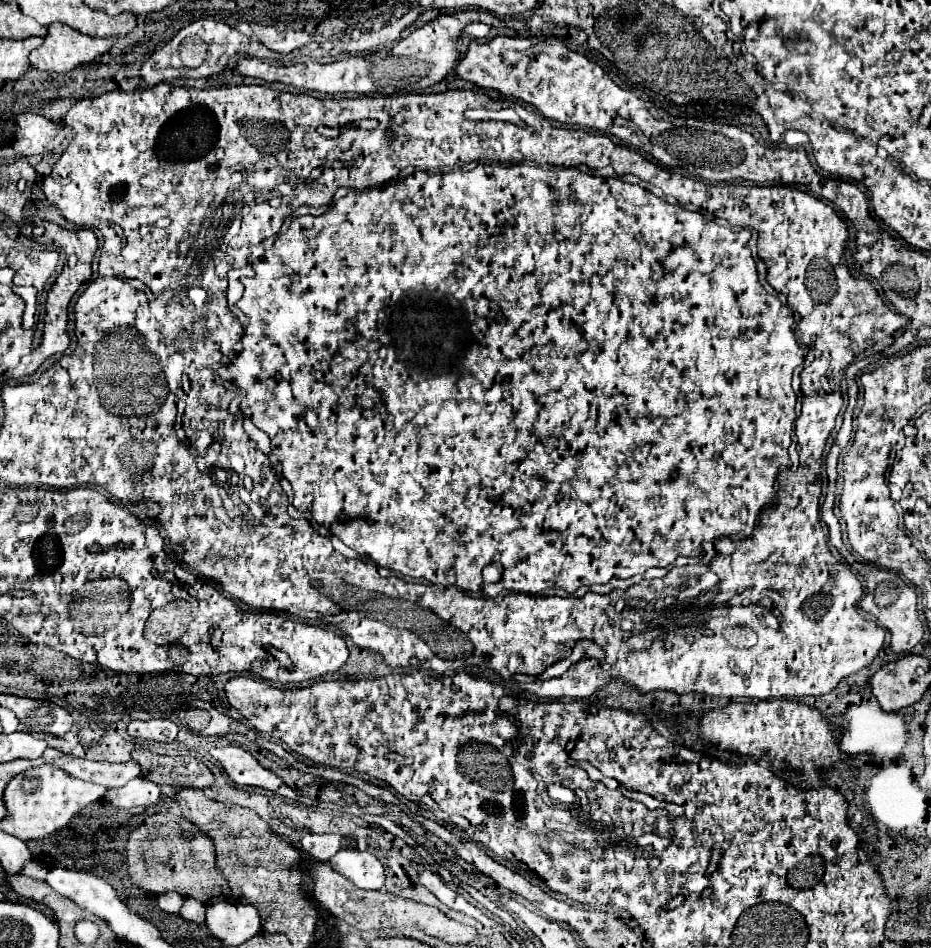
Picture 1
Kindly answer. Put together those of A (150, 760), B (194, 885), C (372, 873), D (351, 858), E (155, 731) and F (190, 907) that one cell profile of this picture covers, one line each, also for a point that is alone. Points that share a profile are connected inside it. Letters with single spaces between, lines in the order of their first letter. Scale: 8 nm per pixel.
A
B
C D
E
F

